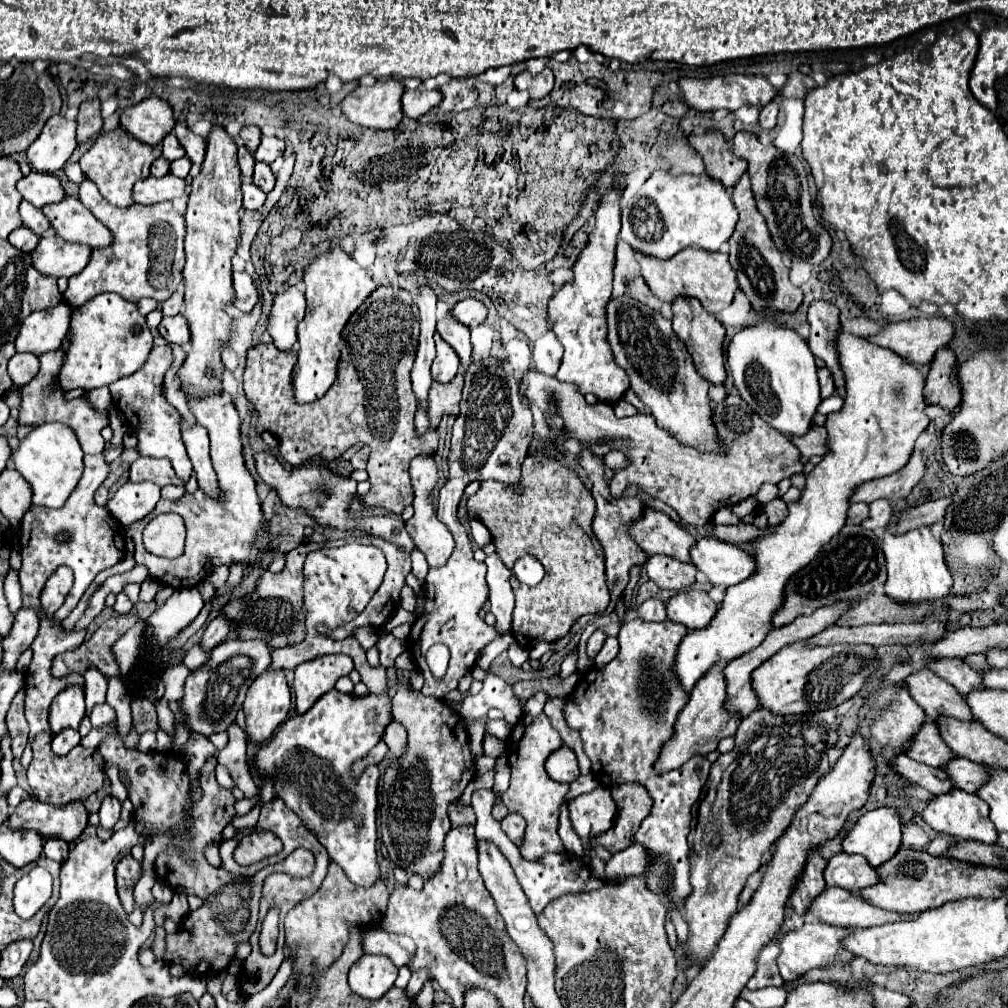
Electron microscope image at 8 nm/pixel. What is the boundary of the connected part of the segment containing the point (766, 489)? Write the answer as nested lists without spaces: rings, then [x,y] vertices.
[[[763,484],[763,488],[755,494],[755,498],[757,498],[759,504],[767,504],[767,502],[775,500],[775,498],[777,498],[777,486],[773,486],[773,484]]]

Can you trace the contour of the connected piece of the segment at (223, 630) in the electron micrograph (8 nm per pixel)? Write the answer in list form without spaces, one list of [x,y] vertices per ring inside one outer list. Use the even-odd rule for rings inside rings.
[[[217,616],[215,620],[211,620],[211,624],[207,628],[209,630],[205,630],[205,634],[201,638],[201,644],[203,644],[203,648],[213,650],[217,644],[221,644],[227,638],[227,634],[229,634],[229,620],[225,616]]]

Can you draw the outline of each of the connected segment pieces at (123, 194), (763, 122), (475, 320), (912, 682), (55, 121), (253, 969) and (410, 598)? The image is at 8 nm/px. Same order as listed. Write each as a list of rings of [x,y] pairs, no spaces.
[[[115,128],[109,132],[101,132],[91,148],[81,156],[79,161],[83,174],[93,180],[101,192],[101,196],[113,206],[131,206],[133,204],[133,184],[149,176],[151,164],[161,156],[161,146],[147,146],[135,140],[125,128]]]
[[[773,100],[773,104],[767,104],[765,108],[761,108],[759,126],[761,126],[763,130],[773,130],[775,124],[777,124],[777,112],[779,112],[779,106],[777,106],[775,100]]]
[[[467,298],[455,304],[453,316],[457,316],[457,320],[461,320],[465,326],[473,328],[473,326],[479,326],[487,318],[487,306],[477,298]]]
[[[919,668],[911,676],[907,676],[905,686],[931,722],[937,722],[941,716],[965,722],[975,720],[963,694],[959,694],[953,684],[945,682],[929,668]]]
[[[61,114],[49,118],[37,140],[27,148],[29,164],[37,172],[61,170],[77,148],[75,126],[75,120],[65,120]]]
[[[279,922],[279,942],[277,942],[277,950],[271,956],[263,956],[261,954],[261,950],[259,950],[259,932],[261,932],[261,928],[257,926],[255,934],[251,936],[253,952],[245,960],[243,972],[239,974],[239,978],[243,982],[239,986],[241,986],[241,990],[245,994],[257,994],[257,992],[261,992],[261,988],[265,988],[273,980],[273,976],[277,974],[281,962],[285,960],[285,954],[283,954],[283,942],[285,942],[283,922]]]
[[[403,586],[403,590],[401,590],[401,606],[409,612],[413,612],[417,606],[417,598],[409,586]]]

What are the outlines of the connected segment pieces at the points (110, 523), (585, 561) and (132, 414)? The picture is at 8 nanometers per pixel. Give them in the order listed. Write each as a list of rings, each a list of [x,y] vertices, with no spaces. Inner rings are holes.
[[[105,454],[84,455],[84,470],[77,488],[73,490],[73,496],[65,502],[63,508],[51,510],[45,506],[31,506],[23,518],[21,530],[23,536],[19,540],[21,544],[21,556],[23,556],[23,566],[19,570],[19,580],[21,580],[21,590],[23,590],[23,606],[35,606],[41,608],[39,604],[39,594],[45,586],[45,580],[51,572],[57,570],[61,564],[69,564],[69,568],[75,574],[75,584],[65,600],[65,604],[57,612],[57,620],[65,620],[67,614],[77,606],[85,590],[91,586],[95,576],[117,564],[125,556],[125,536],[123,536],[123,526],[107,512],[107,508],[97,506],[93,502],[95,490],[105,482],[109,476],[109,464],[105,460]],[[67,530],[71,534],[71,540],[67,544],[57,544],[55,534]]]
[[[543,454],[527,456],[525,464],[523,464],[521,492],[519,494],[509,484],[487,480],[487,482],[481,482],[481,488],[477,490],[477,494],[473,494],[469,498],[467,506],[469,506],[469,512],[475,512],[477,518],[489,528],[493,544],[497,548],[497,554],[509,570],[513,570],[515,560],[519,560],[525,554],[535,556],[545,568],[545,578],[533,588],[521,584],[515,576],[509,578],[513,594],[515,594],[511,634],[519,646],[523,646],[525,650],[531,650],[541,640],[555,642],[569,632],[575,618],[579,618],[583,614],[597,614],[597,612],[603,612],[607,608],[609,590],[605,584],[603,548],[597,542],[597,538],[595,536],[591,538],[579,524],[579,520],[589,520],[589,522],[593,520],[595,500],[573,470],[567,470],[565,466],[561,466],[559,460],[547,458]]]
[[[169,344],[153,346],[143,368],[127,378],[121,378],[121,380],[109,384],[109,390],[111,390],[113,402],[123,410],[131,430],[139,438],[137,450],[141,456],[159,454],[159,456],[165,456],[171,460],[175,472],[193,472],[191,460],[185,452],[185,444],[181,440],[181,430],[177,424],[179,412],[165,400],[165,392],[163,392],[163,376],[171,368],[171,360],[173,360],[173,356],[171,356]]]

